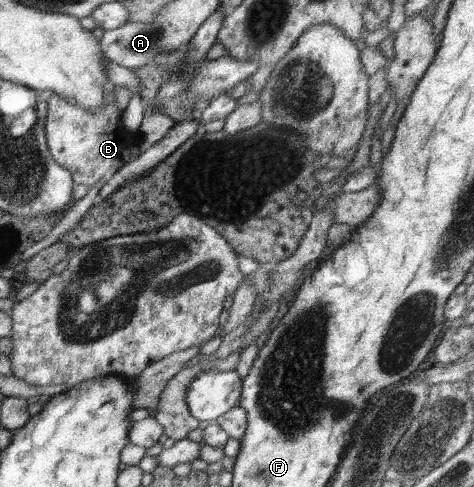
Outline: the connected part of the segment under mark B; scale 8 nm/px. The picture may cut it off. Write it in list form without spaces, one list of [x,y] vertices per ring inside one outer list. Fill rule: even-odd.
[[[114,88],[107,89],[103,104],[97,108],[81,108],[66,100],[64,96],[52,95],[46,112],[46,145],[52,159],[69,171],[74,185],[85,185],[89,190],[100,180],[116,174],[122,166],[131,161],[129,147],[146,145],[145,140],[134,133],[130,134],[123,124],[122,114],[114,105]]]

